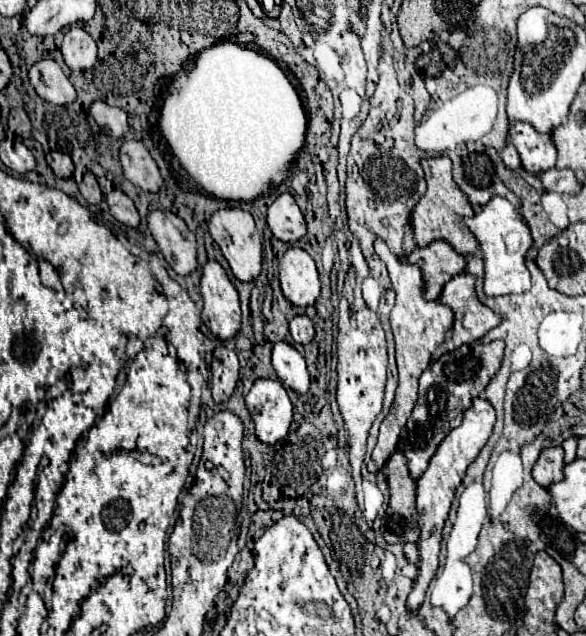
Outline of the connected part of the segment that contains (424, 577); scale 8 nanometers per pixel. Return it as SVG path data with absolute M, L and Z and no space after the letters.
M480 398L472 400L472 408L464 410L462 424L448 432L448 436L442 440L442 444L438 446L438 450L430 458L430 464L428 464L426 472L416 480L416 510L418 510L418 524L420 524L420 538L418 538L420 564L418 564L418 576L414 578L412 592L410 592L408 600L406 600L406 608L410 612L414 612L414 610L418 610L422 606L422 600L424 600L424 594L428 590L428 584L430 584L430 580L434 578L434 574L438 570L440 532L442 532L444 520L446 520L446 516L450 512L450 504L454 500L454 490L462 482L464 470L468 468L468 464L478 456L478 452L486 444L494 422L496 422L496 414L494 414L494 408L490 406L490 402L480 400Z

